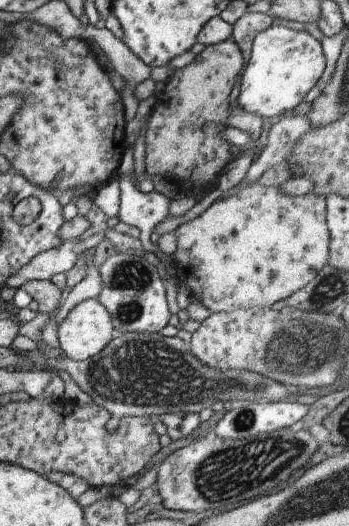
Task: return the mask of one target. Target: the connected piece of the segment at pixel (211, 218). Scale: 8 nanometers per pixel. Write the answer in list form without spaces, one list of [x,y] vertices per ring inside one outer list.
[[[257,182],[241,187],[237,193],[227,195],[223,198],[213,200],[211,204],[202,213],[196,217],[178,225],[173,233],[176,239],[176,248],[171,259],[174,264],[175,277],[177,281],[189,287],[190,297],[199,301],[211,314],[229,313],[236,309],[249,308],[270,308],[275,301],[284,300],[294,291],[301,289],[313,276],[326,265],[328,260],[328,243],[330,242],[330,233],[328,232],[324,213],[326,210],[325,200],[319,195],[309,191],[303,195],[287,195],[279,192],[277,186],[263,186]]]

